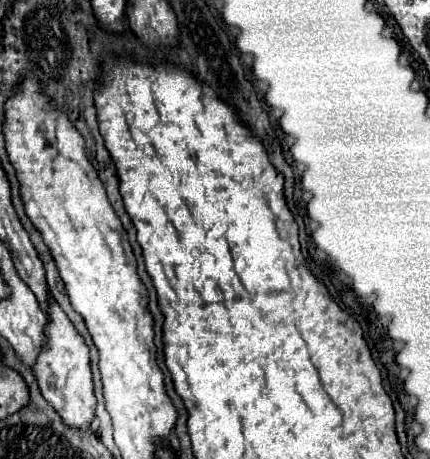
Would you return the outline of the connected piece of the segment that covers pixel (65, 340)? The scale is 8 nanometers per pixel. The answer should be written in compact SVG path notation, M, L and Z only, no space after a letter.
M51 300L51 308L49 308L47 344L45 344L45 350L39 354L39 360L33 370L35 370L43 398L53 404L63 424L67 428L87 432L97 418L95 416L97 398L93 392L89 346L85 344L83 336L75 330L71 320L65 316L65 312L59 308L59 304L55 304L55 300Z

